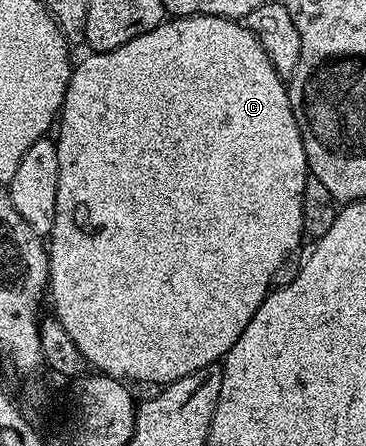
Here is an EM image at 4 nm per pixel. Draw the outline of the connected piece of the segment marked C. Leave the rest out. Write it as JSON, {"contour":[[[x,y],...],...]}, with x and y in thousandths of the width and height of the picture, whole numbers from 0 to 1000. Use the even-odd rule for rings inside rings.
{"contour":[[[475,38],[456,43],[415,70],[393,78],[372,78],[350,96],[317,105],[306,114],[281,119],[249,117],[246,128],[235,128],[224,139],[199,148],[191,166],[191,184],[180,197],[180,220],[169,224],[169,251],[164,269],[153,280],[158,307],[158,363],[164,365],[164,410],[153,419],[153,500],[142,500],[142,518],[131,525],[131,565],[137,570],[137,628],[131,632],[134,673],[148,673],[145,709],[158,713],[158,722],[186,742],[197,769],[219,778],[219,796],[230,796],[238,821],[249,830],[265,832],[287,843],[311,845],[320,854],[358,859],[355,854],[413,854],[421,868],[467,863],[481,850],[503,850],[503,841],[530,836],[546,823],[593,818],[615,803],[626,783],[667,751],[667,733],[699,706],[710,679],[727,668],[751,637],[749,619],[760,612],[760,601],[781,585],[781,574],[831,540],[825,518],[825,430],[831,410],[842,395],[836,377],[836,350],[831,348],[831,321],[820,312],[820,285],[809,285],[809,258],[798,258],[798,231],[792,229],[792,204],[784,184],[743,150],[721,105],[699,87],[699,78],[669,54],[626,38]]]}

